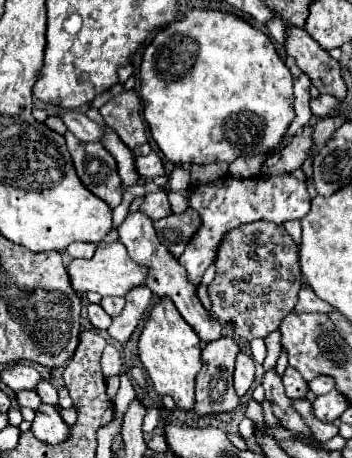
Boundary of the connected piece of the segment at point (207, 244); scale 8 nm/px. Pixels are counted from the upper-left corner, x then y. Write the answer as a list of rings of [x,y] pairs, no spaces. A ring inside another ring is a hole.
[[[291,174],[275,178],[247,178],[247,180],[235,180],[231,176],[223,176],[223,180],[191,188],[191,208],[201,214],[203,226],[197,230],[193,240],[187,244],[185,252],[179,256],[179,262],[187,270],[189,282],[201,284],[203,272],[213,262],[217,246],[225,236],[225,232],[257,220],[269,220],[281,224],[285,220],[303,218],[309,212],[309,206],[311,198],[305,182],[297,182]]]

